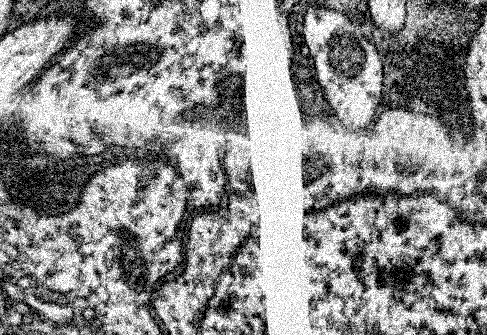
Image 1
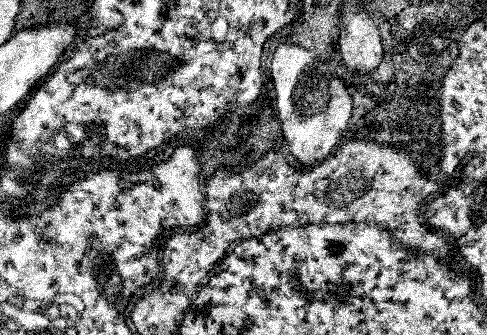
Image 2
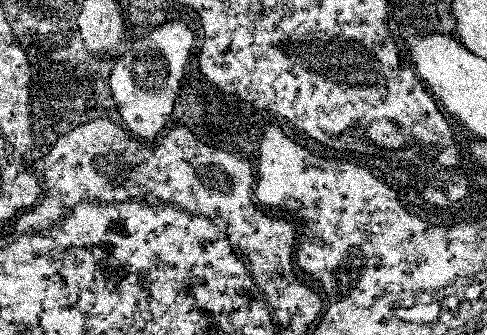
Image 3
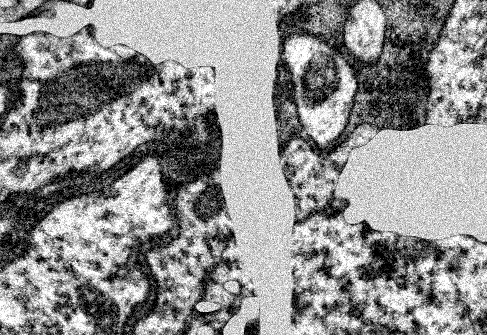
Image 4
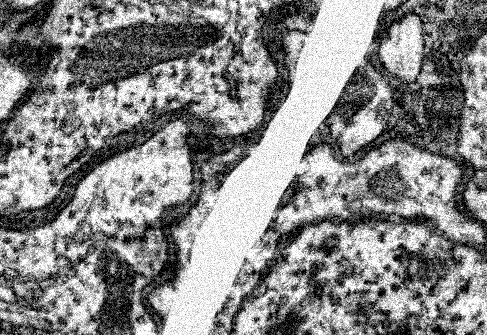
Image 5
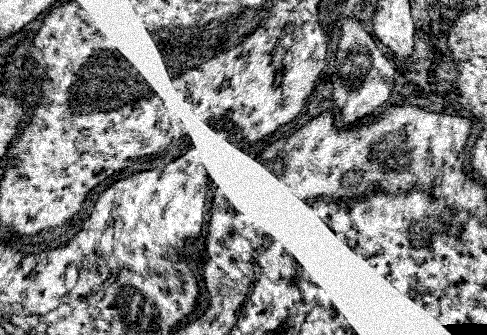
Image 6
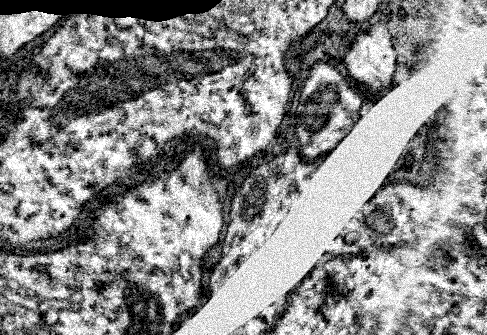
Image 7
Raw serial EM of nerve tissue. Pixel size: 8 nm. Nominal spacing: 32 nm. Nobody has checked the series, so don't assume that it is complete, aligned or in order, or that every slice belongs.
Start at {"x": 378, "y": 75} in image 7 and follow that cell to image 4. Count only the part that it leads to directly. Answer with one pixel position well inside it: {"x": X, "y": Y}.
{"x": 364, "y": 34}

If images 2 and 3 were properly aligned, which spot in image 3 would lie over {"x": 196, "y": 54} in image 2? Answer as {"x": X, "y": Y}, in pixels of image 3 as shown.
{"x": 277, "y": 35}

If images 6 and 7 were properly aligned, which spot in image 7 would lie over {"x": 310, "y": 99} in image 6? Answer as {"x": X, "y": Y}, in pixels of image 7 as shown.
{"x": 278, "y": 131}

